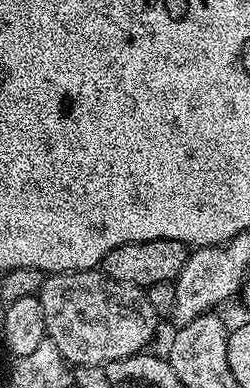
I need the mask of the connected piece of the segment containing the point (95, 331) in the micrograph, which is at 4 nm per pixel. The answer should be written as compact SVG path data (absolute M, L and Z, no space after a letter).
M98 268L44 276L37 296L45 315L46 340L57 343L57 351L71 367L104 365L142 353L155 333L157 315L146 292L140 286L113 279Z

